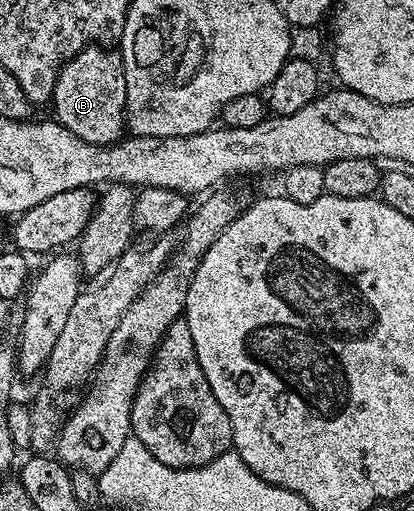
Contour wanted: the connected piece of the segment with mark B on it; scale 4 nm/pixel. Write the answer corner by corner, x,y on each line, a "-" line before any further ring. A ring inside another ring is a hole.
91,46
68,60
55,79
54,119
90,144
113,144
125,132
127,84
118,63
103,64
104,49

